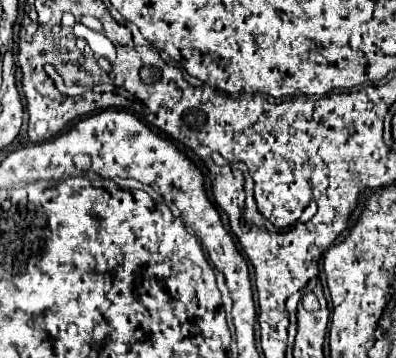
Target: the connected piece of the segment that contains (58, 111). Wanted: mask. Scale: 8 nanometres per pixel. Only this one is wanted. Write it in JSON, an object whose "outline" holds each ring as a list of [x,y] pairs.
{"outline":[[[23,49],[18,52],[18,63],[16,60],[17,69],[16,72],[16,86],[23,105],[26,105],[27,111],[24,113],[23,124],[21,128],[21,134],[25,135],[28,127],[29,120],[29,140],[31,142],[43,142],[43,140],[49,140],[53,138],[57,132],[61,132],[71,120],[79,118],[79,116],[85,116],[85,114],[91,114],[95,110],[105,110],[105,108],[111,108],[111,96],[115,94],[117,98],[117,92],[103,92],[103,94],[97,94],[97,92],[85,92],[83,96],[77,96],[77,98],[67,98],[63,96],[55,84],[51,82],[51,78],[43,72],[43,68],[39,68],[39,60],[33,60],[31,56],[23,55]]]}

